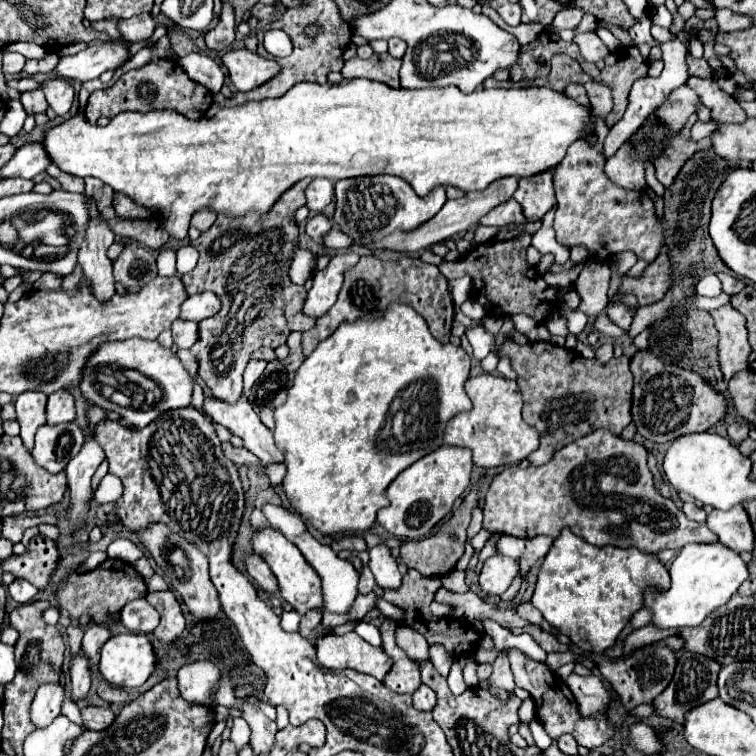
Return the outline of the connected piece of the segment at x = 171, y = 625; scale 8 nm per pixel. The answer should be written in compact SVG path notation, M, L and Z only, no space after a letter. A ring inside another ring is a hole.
M171 590L157 592L157 594L149 594L147 600L161 614L161 622L155 628L153 636L157 640L161 640L165 646L169 646L171 642L175 642L177 634L181 634L183 628L185 628L185 618L183 618L181 606L179 606L179 602L177 602L177 598L175 598L175 594Z

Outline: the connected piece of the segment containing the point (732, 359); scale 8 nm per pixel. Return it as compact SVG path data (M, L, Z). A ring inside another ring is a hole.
M731 304L713 310L711 314L719 330L719 364L727 384L735 372L747 368L747 360L751 354L747 342L745 316L739 314Z

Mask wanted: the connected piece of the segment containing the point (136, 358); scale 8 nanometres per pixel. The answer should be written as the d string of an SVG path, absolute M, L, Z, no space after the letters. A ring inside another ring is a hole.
M129 338L123 342L113 342L113 344L103 344L87 362L85 370L83 370L83 380L81 380L81 394L91 402L91 404L99 404L105 410L115 410L119 412L127 422L135 424L137 428L145 428L145 424L157 420L157 414L173 410L173 408L187 408L191 406L191 396L193 396L193 378L187 372L187 368L181 364L181 360L175 356L173 350L163 348L157 340L141 340L141 338ZM101 366L119 366L119 368L131 368L137 370L141 374L145 374L147 378L155 380L159 384L159 388L163 390L163 400L157 402L157 408L151 410L133 410L133 408L121 408L117 404L113 404L109 398L105 398L99 388L97 388L97 370Z

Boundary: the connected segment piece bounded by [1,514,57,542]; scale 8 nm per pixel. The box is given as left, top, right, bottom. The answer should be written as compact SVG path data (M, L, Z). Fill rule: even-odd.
M45 514L45 516L11 516L11 518L5 518L1 536L11 540L11 542L21 542L25 530L31 526L39 526L39 524L53 524L55 526L57 516Z

